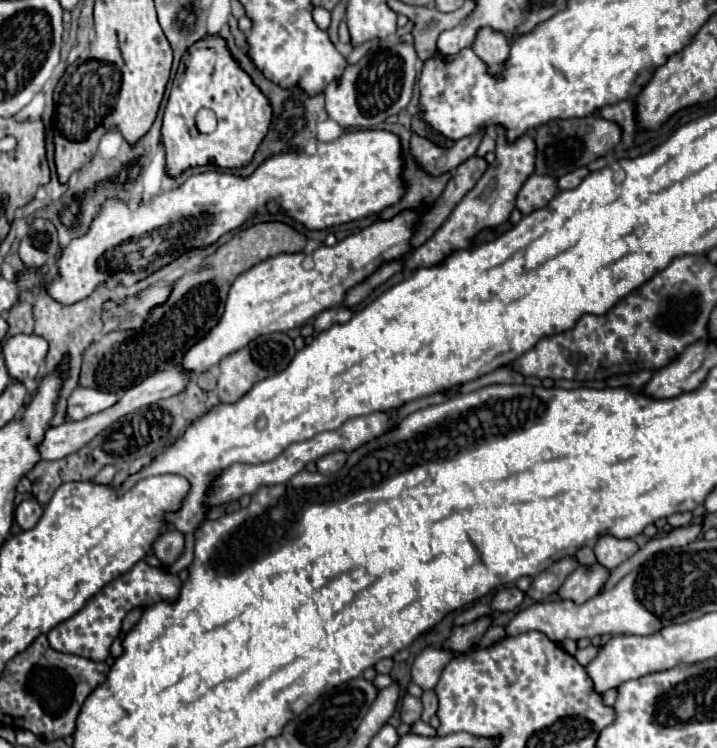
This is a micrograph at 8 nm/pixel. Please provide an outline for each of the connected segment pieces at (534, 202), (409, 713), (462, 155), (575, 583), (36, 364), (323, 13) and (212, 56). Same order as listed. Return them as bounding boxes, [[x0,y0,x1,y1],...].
[[516,175,558,215],[402,693,422,723],[410,129,486,175],[558,565,608,603],[2,335,48,381],[312,7,331,31],[162,37,272,177]]

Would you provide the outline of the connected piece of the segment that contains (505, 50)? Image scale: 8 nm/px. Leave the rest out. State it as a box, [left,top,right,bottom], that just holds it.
[472,29,510,69]

